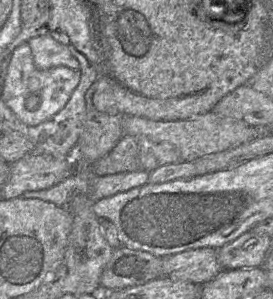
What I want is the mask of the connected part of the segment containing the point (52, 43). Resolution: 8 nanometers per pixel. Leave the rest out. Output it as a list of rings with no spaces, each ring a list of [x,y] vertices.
[[[43,35],[32,38],[28,45],[32,51],[34,63],[39,69],[66,66],[79,70],[79,63],[69,48],[50,36]]]

